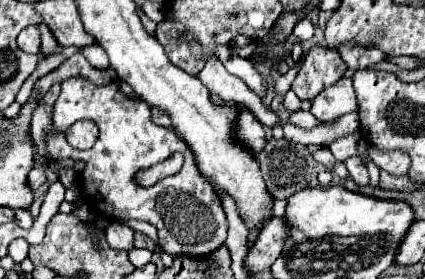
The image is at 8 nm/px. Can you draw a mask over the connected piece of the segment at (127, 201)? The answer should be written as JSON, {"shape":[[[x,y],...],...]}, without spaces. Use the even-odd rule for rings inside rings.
{"shape":[[[84,76],[64,80],[54,104],[54,126],[58,132],[48,136],[48,152],[52,158],[84,160],[88,164],[80,184],[80,194],[88,206],[110,218],[142,220],[156,226],[160,250],[170,256],[206,258],[224,244],[228,230],[224,210],[212,186],[200,176],[192,152],[170,130],[160,130],[150,122],[150,106],[138,98],[126,82],[114,80],[98,86]],[[82,118],[96,122],[100,130],[98,140],[88,152],[72,148],[64,138],[64,130]],[[174,152],[184,154],[184,166],[178,174],[160,180],[152,188],[140,188],[134,184],[132,178],[140,168],[150,168]]]}

